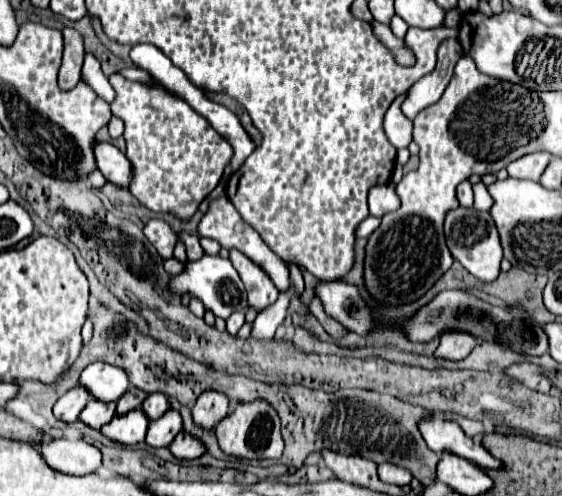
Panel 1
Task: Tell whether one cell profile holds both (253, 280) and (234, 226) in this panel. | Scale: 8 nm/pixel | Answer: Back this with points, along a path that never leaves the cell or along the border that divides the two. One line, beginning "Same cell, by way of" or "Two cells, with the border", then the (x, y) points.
Two cells, with the border (227, 253), (232, 249), (237, 249), (246, 257), (249, 257), (264, 270), (264, 273), (268, 274), (268, 277), (272, 280), (279, 293)

